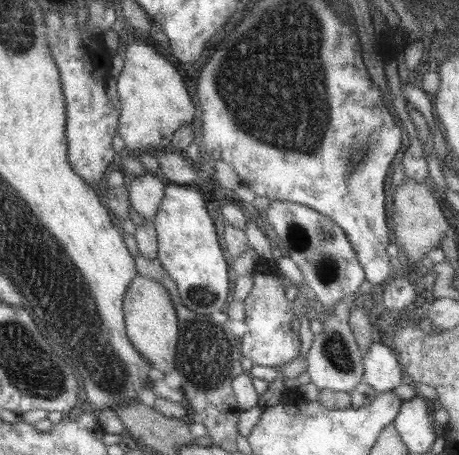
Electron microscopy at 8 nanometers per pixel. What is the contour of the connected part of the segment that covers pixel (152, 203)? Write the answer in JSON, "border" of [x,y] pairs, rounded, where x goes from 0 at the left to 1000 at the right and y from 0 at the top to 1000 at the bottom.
{"border":[[[307,378],[307,389],[281,393],[277,402],[292,462],[307,470],[314,490],[338,490],[362,431],[366,398],[344,378],[342,385],[331,378]]]}

